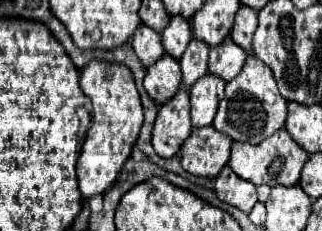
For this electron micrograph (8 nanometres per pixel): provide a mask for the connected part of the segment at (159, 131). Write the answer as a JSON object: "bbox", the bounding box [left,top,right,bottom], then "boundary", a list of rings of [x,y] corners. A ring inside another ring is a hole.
{"bbox":[152,88,192,158],"boundary":[[[180,88],[166,104],[160,106],[154,132],[152,132],[152,144],[154,150],[162,158],[174,156],[182,142],[192,132],[190,124],[190,96],[186,88]]]}

